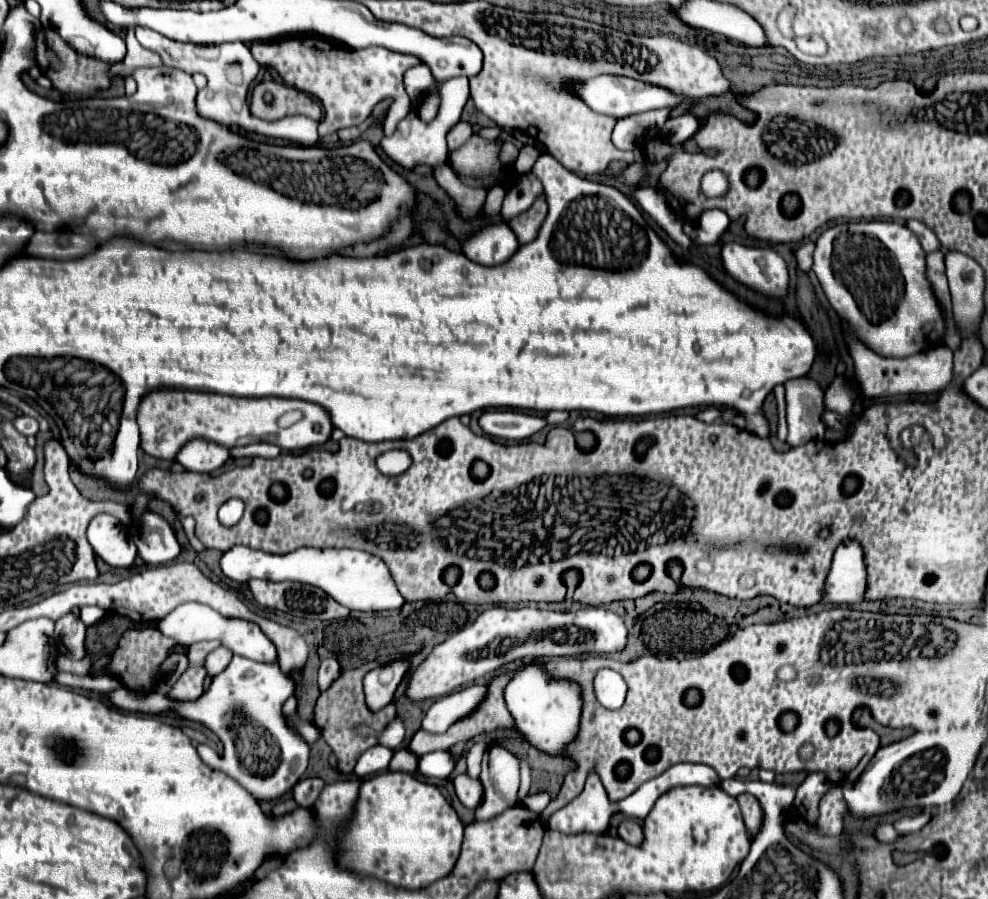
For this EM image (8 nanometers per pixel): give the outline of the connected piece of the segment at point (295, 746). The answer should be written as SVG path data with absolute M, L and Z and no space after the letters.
M234 655L228 667L222 673L214 675L210 687L194 701L176 701L160 693L138 695L124 687L112 689L108 693L108 699L112 705L124 711L144 715L172 711L182 719L202 723L224 745L222 771L240 781L240 785L256 799L276 799L300 781L310 759L310 745L288 727L282 715L282 705L292 693L294 681L284 677L278 665L256 663L246 657Z

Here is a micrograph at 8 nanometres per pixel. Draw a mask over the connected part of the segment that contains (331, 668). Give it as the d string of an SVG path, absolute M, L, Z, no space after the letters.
M324 659L320 669L318 669L318 689L320 689L320 693L326 691L338 675L340 675L338 661L336 659Z

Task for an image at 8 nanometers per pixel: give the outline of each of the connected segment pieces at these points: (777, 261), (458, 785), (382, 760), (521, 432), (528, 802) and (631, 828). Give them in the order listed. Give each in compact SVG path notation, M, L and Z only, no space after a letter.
M726 241L720 247L724 267L740 283L772 297L784 297L788 289L788 271L784 259L774 249L744 247Z
M458 775L454 781L454 791L456 797L460 799L460 803L464 807L476 809L482 803L482 795L484 795L484 787L478 783L478 779L472 779L468 775Z
M374 745L370 747L366 753L362 753L362 757L358 759L356 763L356 769L354 773L364 779L364 777L370 777L378 771L386 771L388 765L390 765L390 759L392 759L394 751L392 749L386 749L382 745Z
M484 411L480 415L480 427L490 437L508 441L522 441L540 431L546 425L542 417L518 413L518 411Z
M548 793L528 794L522 799L521 804L524 807L540 814L549 804L550 795Z
M626 819L626 821L622 821L622 823L618 825L618 835L620 835L624 841L636 845L636 843L640 843L640 839L642 839L642 827L640 827L636 821Z

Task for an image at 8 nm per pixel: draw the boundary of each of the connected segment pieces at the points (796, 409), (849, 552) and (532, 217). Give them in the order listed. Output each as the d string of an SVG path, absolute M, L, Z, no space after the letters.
M794 379L786 383L786 411L788 411L788 437L786 443L790 447L804 445L812 439L824 439L824 423L820 415L824 413L822 405L822 389L810 379Z
M846 539L834 553L834 563L826 579L824 603L848 605L862 601L866 591L866 571L862 563L862 547Z
M542 195L542 199L538 199L528 211L524 211L524 213L516 215L514 219L510 219L510 227L514 229L520 245L530 243L534 239L534 235L538 233L540 223L544 221L546 213L548 213L548 205L546 205L546 199Z

